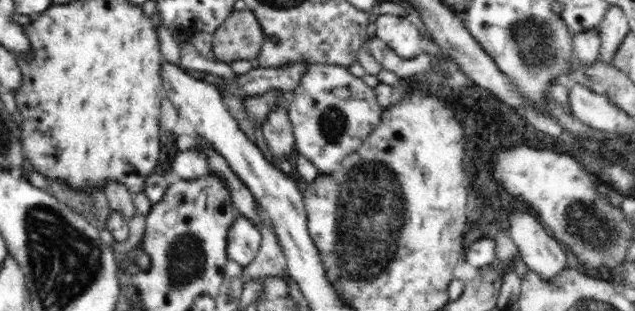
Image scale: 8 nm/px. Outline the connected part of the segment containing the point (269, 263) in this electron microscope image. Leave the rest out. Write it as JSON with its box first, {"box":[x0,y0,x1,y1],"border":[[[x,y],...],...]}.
{"box":[242,217,288,281],"border":[[[267,217],[261,218],[261,225],[258,227],[262,235],[261,245],[253,261],[248,266],[243,266],[242,281],[269,276],[277,276],[284,280],[288,265],[277,234]]]}

